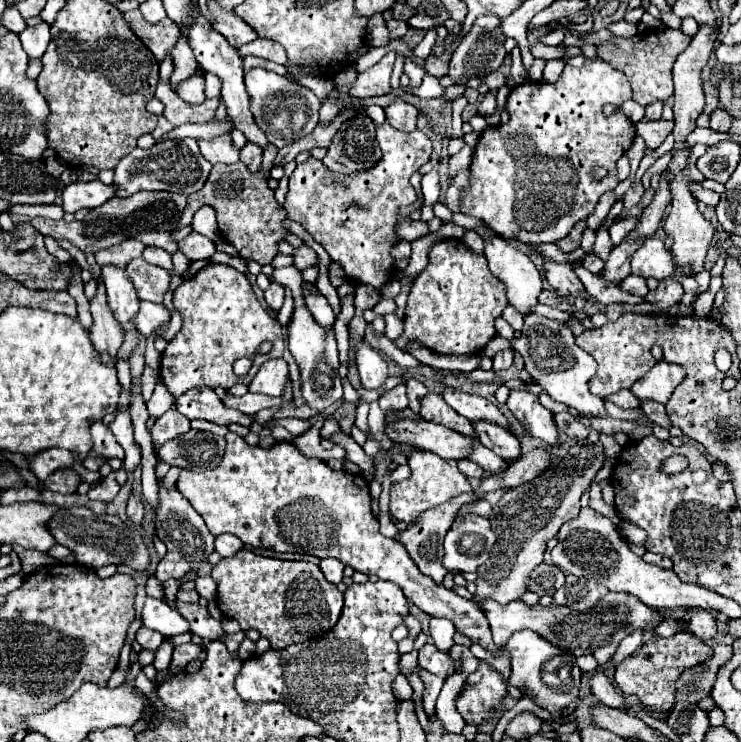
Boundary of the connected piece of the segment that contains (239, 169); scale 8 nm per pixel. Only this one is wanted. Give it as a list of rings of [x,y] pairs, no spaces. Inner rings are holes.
[[[236,162],[232,166],[214,166],[206,184],[198,192],[188,196],[180,226],[190,224],[194,212],[202,204],[208,204],[216,210],[220,234],[238,250],[242,258],[252,258],[260,264],[272,264],[278,252],[276,242],[282,240],[286,232],[286,228],[282,226],[286,212],[278,206],[274,191],[268,188],[268,178],[262,176],[260,170],[250,172],[244,162]]]

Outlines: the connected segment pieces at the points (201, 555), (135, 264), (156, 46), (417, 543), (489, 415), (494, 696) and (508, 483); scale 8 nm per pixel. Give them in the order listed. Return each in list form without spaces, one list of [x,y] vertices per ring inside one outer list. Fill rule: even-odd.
[[[176,488],[172,490],[160,490],[160,508],[158,508],[158,518],[156,518],[156,534],[158,538],[166,544],[168,554],[160,560],[156,568],[156,578],[158,580],[168,580],[168,578],[184,578],[188,572],[200,570],[202,564],[208,564],[208,556],[214,552],[214,536],[206,528],[202,516],[190,506],[186,498],[178,494]]]
[[[142,256],[130,260],[126,270],[136,286],[140,300],[150,300],[150,302],[164,306],[164,294],[170,286],[168,270],[154,266],[154,264],[148,264]]]
[[[140,10],[126,12],[124,18],[130,24],[130,28],[140,36],[140,40],[148,46],[148,50],[156,56],[156,60],[164,62],[164,56],[170,54],[178,42],[178,26],[170,18],[164,18],[158,24],[150,24],[142,18]]]
[[[468,494],[456,498],[456,502],[448,502],[448,506],[440,506],[440,508],[426,510],[426,512],[418,518],[416,524],[408,526],[404,532],[400,532],[400,534],[396,536],[396,540],[404,544],[404,548],[408,550],[410,558],[416,562],[416,566],[420,568],[420,572],[426,574],[426,576],[430,576],[436,584],[442,584],[442,580],[444,580],[444,576],[446,576],[446,572],[448,572],[448,570],[442,566],[442,556],[444,556],[442,540],[444,540],[446,532],[450,530],[450,526],[452,526],[452,522],[454,522],[454,516],[458,514],[458,508],[460,508],[464,502],[468,502]]]
[[[446,390],[442,396],[448,402],[448,406],[452,406],[458,414],[468,418],[470,422],[482,420],[482,422],[490,422],[490,424],[510,430],[510,424],[504,418],[504,414],[500,412],[500,408],[496,404],[492,404],[488,398],[466,394],[460,390]]]
[[[478,660],[478,668],[464,680],[456,696],[456,708],[466,724],[482,726],[494,718],[494,710],[506,696],[508,688],[504,676],[488,666],[488,662]]]
[[[534,448],[530,450],[526,456],[518,458],[516,462],[512,462],[504,472],[502,476],[496,476],[496,478],[484,478],[480,488],[474,492],[478,498],[482,498],[486,492],[490,490],[498,490],[498,488],[516,488],[524,482],[530,482],[534,480],[536,476],[540,476],[548,466],[550,466],[552,458],[550,454],[544,450],[544,448]]]

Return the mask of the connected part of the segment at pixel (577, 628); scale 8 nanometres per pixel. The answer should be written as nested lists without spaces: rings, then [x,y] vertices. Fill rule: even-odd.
[[[608,592],[602,598],[602,602],[598,602],[586,614],[568,610],[566,606],[558,606],[558,604],[526,606],[522,600],[514,600],[510,604],[498,604],[492,598],[484,598],[484,602],[480,602],[478,606],[482,608],[482,612],[486,614],[486,618],[490,622],[496,646],[504,646],[514,632],[532,630],[532,632],[540,634],[544,640],[548,640],[550,644],[558,646],[560,650],[574,652],[574,656],[592,654],[596,648],[606,646],[608,642],[620,642],[634,628],[654,630],[660,624],[660,616],[654,608],[644,606],[644,602],[640,602],[636,596],[614,594],[614,592]]]

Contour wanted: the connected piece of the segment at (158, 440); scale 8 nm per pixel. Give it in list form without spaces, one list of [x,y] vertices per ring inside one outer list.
[[[168,410],[166,414],[162,414],[154,428],[152,428],[152,440],[158,446],[162,446],[166,440],[172,440],[184,432],[190,430],[190,420],[184,418],[178,410]]]

